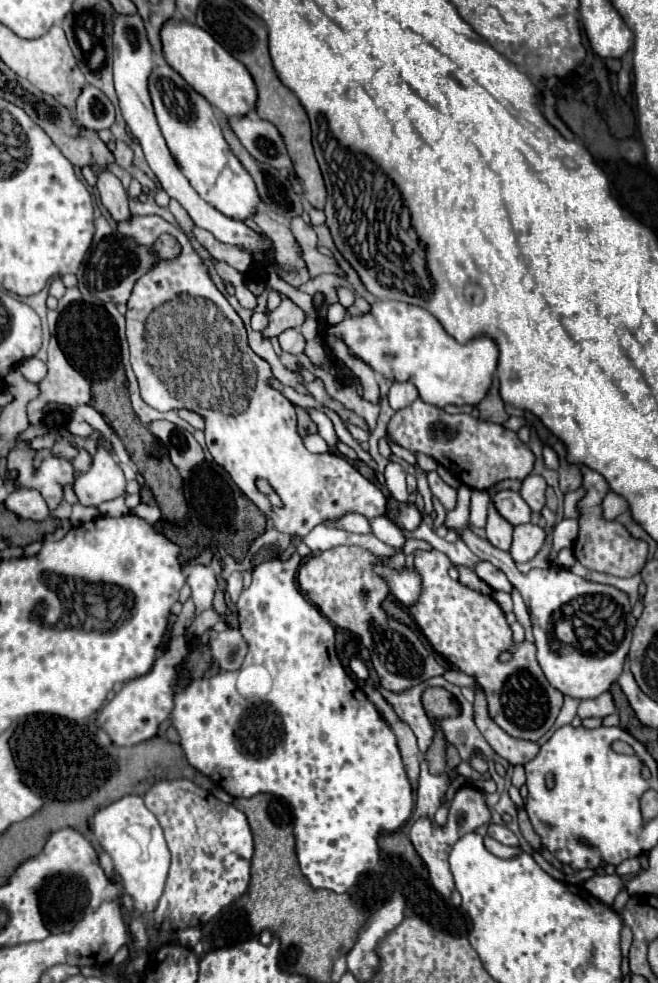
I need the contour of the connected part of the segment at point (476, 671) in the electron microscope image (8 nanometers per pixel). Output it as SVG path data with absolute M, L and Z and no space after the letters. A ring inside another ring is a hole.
M415 550L415 568L421 576L421 594L409 606L409 614L423 630L435 652L445 656L455 668L473 676L483 688L489 716L509 736L537 742L553 724L563 706L563 694L549 686L535 658L535 644L523 642L511 662L499 662L499 652L511 646L511 628L499 604L479 594L459 580L451 580L447 570L451 560L439 550Z

